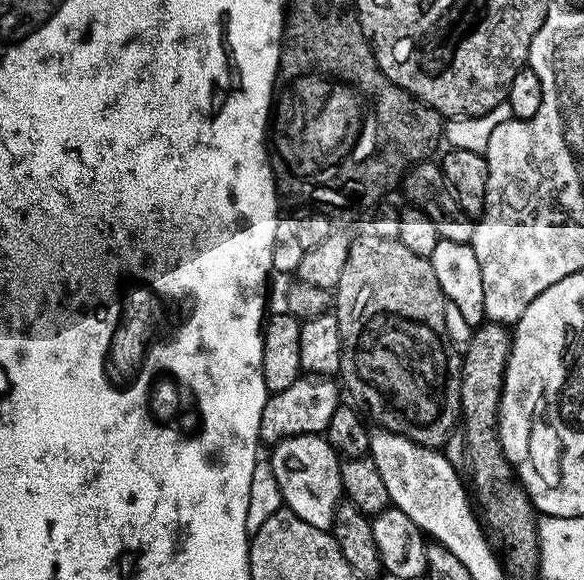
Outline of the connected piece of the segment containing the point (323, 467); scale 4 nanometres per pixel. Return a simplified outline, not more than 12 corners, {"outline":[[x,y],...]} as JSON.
{"outline":[[323,434],[271,451],[284,507],[329,530],[341,456]]}

